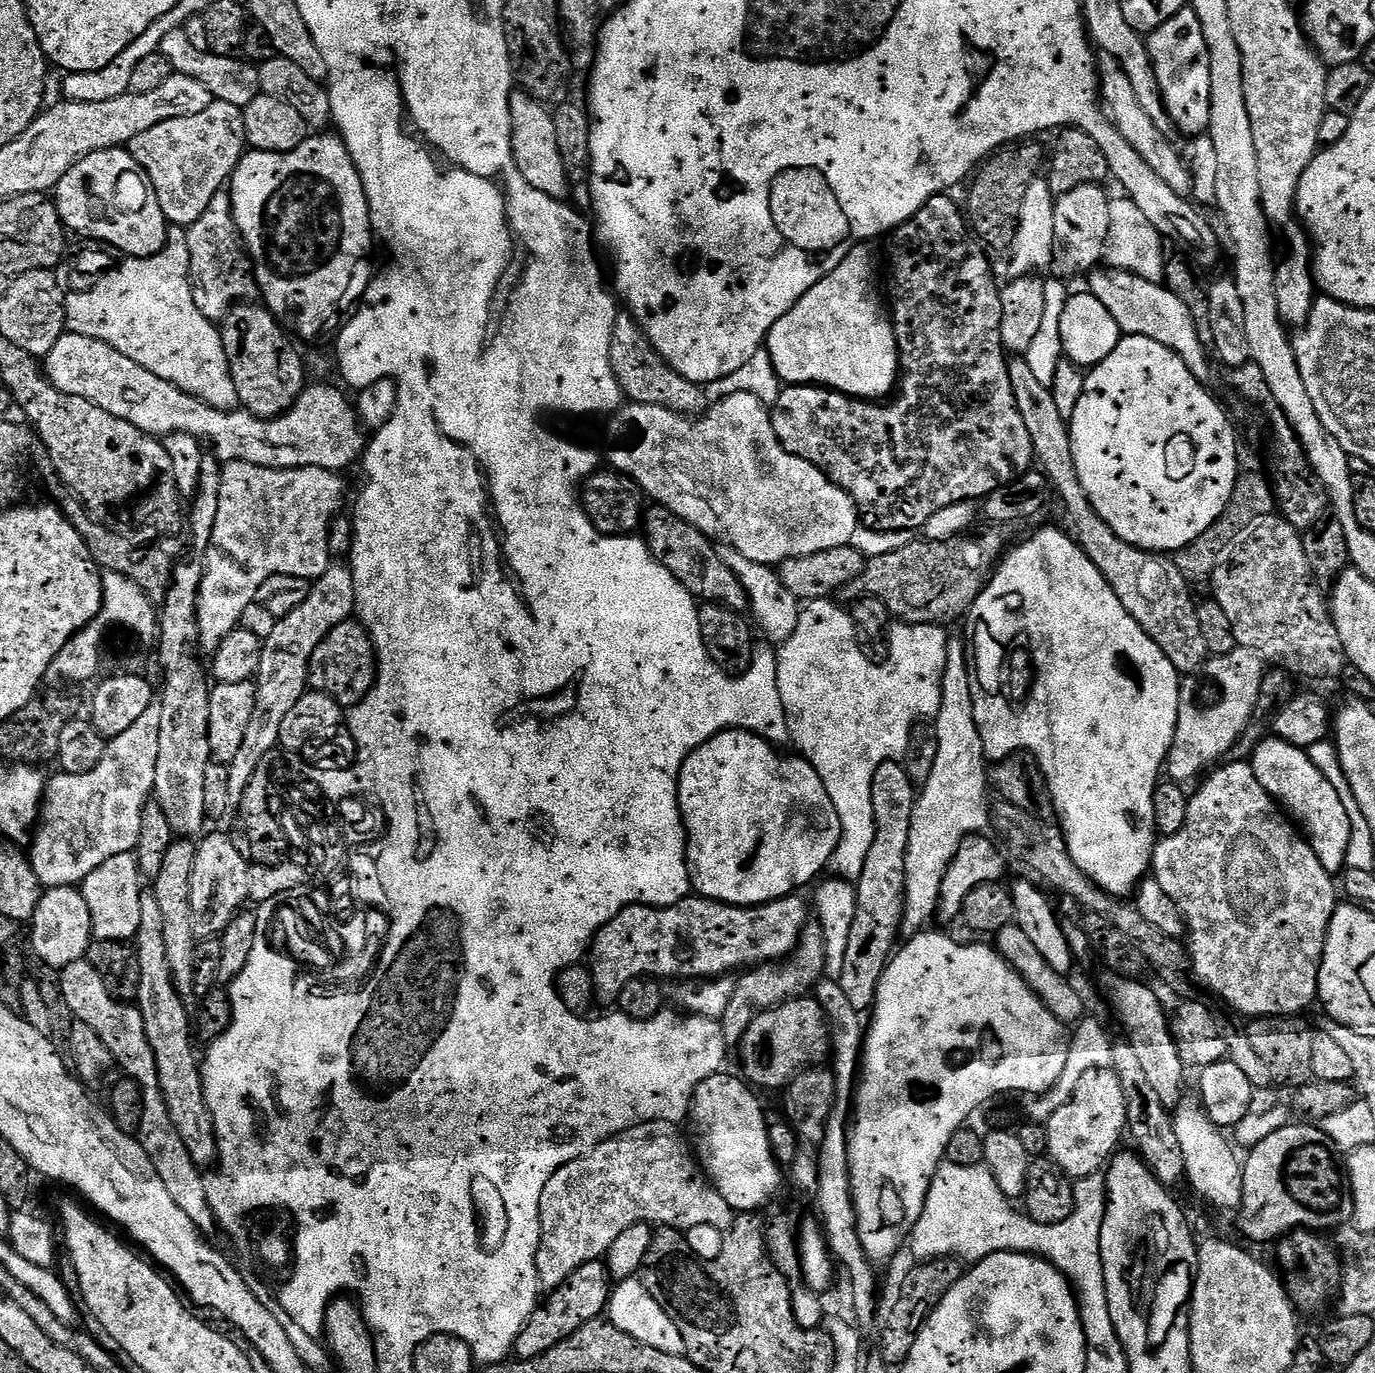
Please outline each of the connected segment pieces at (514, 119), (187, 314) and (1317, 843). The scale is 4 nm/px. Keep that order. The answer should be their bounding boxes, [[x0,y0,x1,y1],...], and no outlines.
[[510,90,570,202],[64,227,240,412],[1250,739,1352,874]]

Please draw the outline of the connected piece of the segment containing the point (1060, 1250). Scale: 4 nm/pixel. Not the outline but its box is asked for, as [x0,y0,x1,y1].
[910,1163,1108,1301]

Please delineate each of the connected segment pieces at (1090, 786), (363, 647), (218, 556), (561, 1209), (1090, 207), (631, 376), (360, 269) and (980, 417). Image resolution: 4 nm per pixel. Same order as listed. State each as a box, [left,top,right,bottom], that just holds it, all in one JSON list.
[[966,528,1182,898],[308,618,376,710],[196,460,344,654],[536,1120,734,1289],[1051,184,1110,276],[610,310,709,418],[230,134,374,344],[770,194,1034,532]]

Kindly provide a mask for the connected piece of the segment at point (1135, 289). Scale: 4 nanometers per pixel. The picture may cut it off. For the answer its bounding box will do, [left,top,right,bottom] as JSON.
[1090,268,1212,381]

